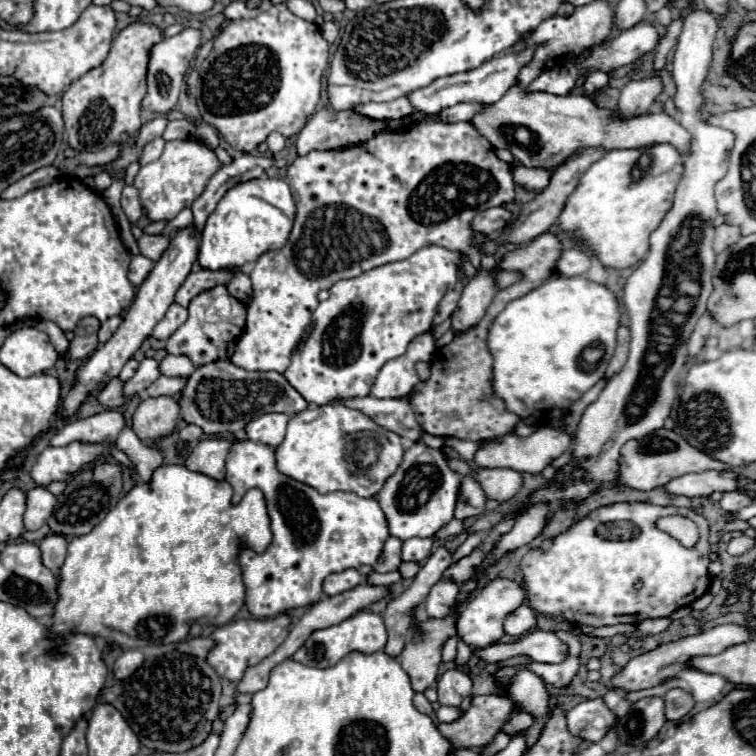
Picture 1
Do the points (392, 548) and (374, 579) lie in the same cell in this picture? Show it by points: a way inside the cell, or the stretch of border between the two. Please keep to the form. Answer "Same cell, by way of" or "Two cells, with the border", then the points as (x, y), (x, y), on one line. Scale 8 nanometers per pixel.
Two cells, with the border (364, 577), (368, 576), (371, 572), (386, 574), (398, 570)

